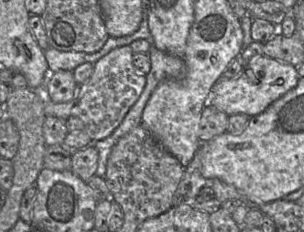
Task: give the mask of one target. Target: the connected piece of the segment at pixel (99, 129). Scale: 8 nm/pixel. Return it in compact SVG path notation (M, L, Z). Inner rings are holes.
M129 45L112 49L94 64L92 75L78 86L72 100L64 103L46 100L45 115L65 120L70 116L79 117L84 124L84 131L92 141L110 136L139 99L146 84L146 75L139 73L133 65L133 54Z

